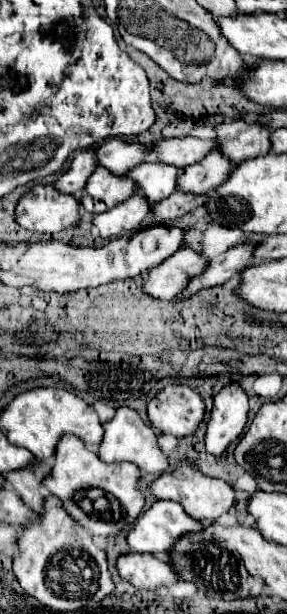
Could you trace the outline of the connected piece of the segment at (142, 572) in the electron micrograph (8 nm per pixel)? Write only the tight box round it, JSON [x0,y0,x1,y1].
[117,553,177,589]

